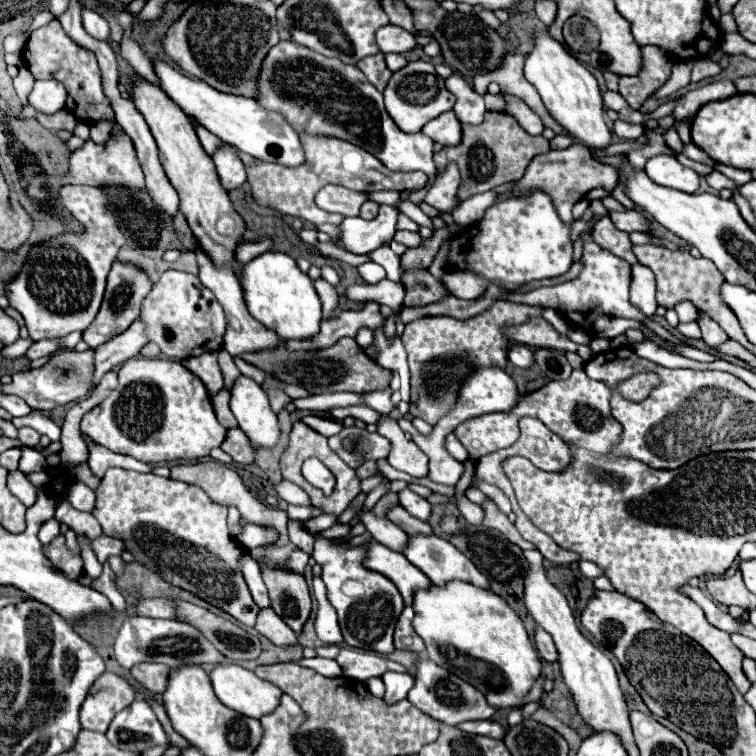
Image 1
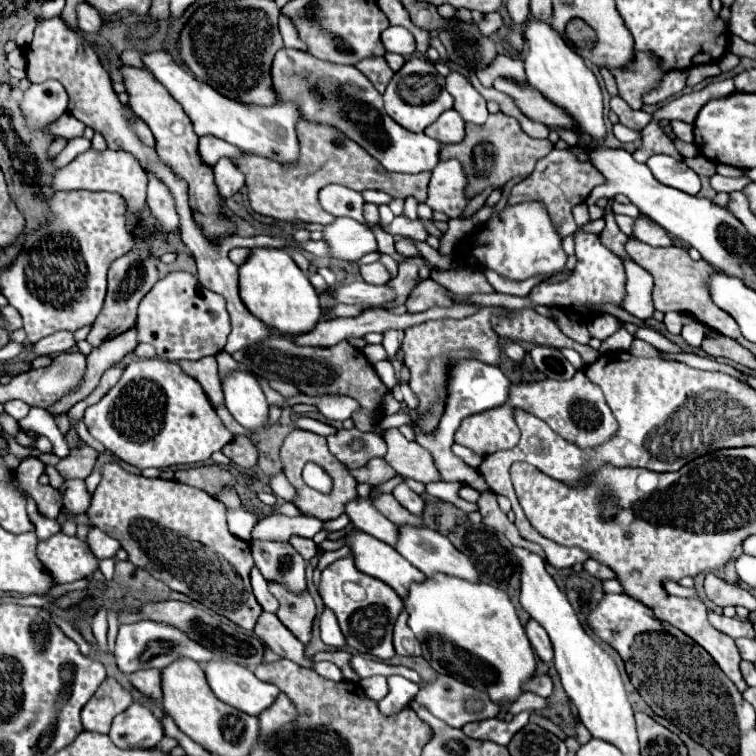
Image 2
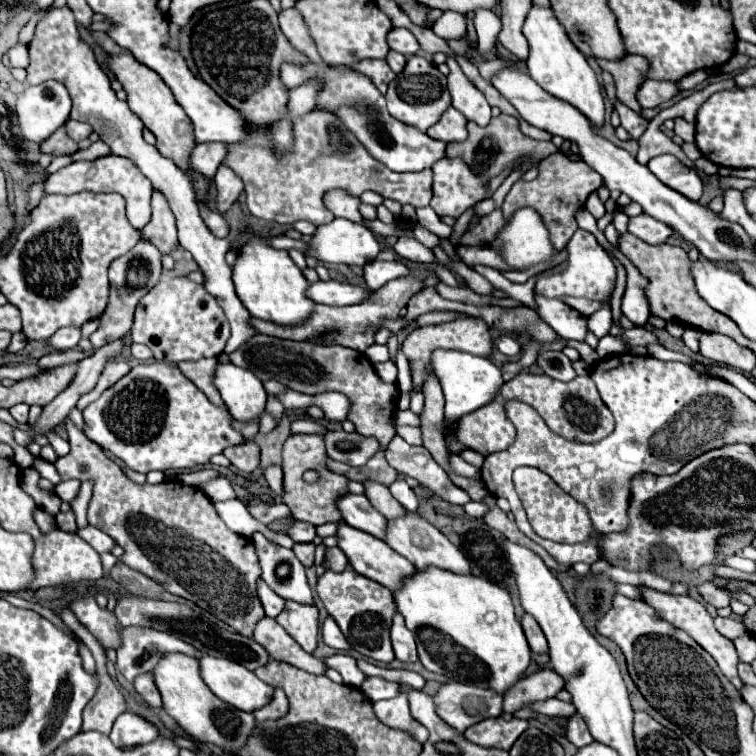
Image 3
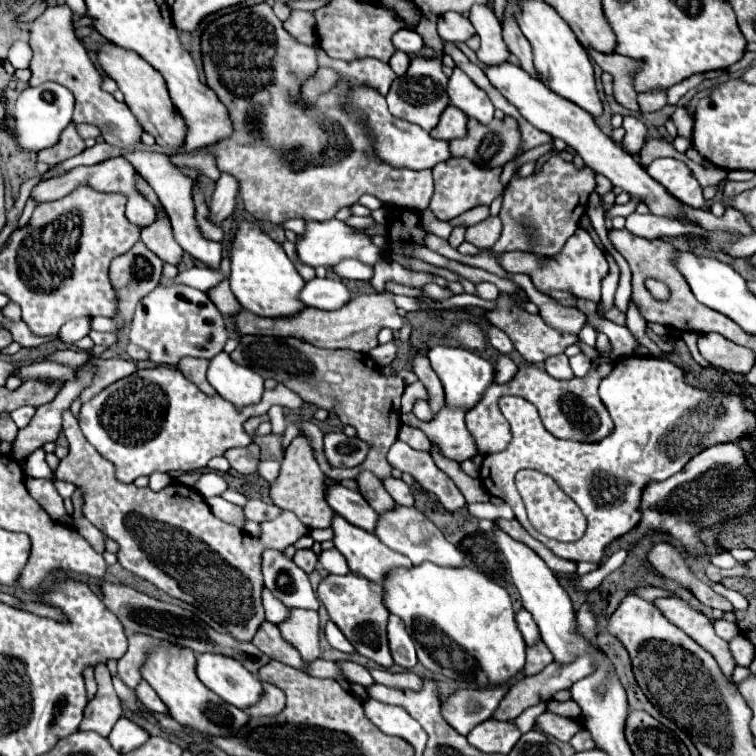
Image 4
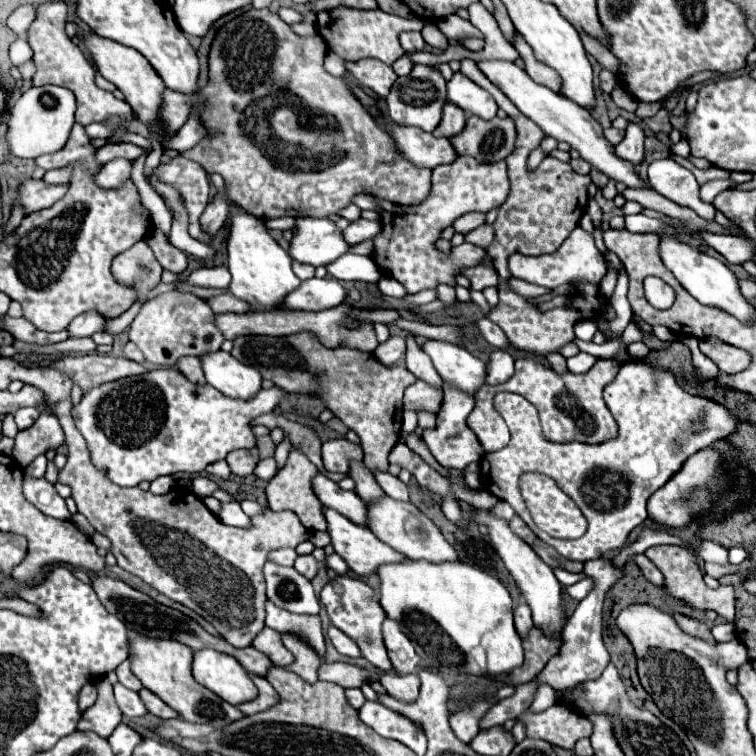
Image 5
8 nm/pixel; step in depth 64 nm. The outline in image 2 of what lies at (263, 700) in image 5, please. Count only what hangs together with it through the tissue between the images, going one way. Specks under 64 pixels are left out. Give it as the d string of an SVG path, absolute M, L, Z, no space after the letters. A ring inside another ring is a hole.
M278 694L278 698L274 700L274 704L270 708L266 708L264 712L260 712L258 720L260 720L260 736L272 736L274 732L278 732L280 726L292 722L296 718L296 710L292 706L292 702L288 700L286 694Z

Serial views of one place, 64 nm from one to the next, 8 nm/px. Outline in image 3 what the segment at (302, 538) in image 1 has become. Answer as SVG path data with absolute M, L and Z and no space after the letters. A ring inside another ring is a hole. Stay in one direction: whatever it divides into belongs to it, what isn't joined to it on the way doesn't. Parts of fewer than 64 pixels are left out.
M294 544L294 554L304 564L304 568L314 564L314 544Z

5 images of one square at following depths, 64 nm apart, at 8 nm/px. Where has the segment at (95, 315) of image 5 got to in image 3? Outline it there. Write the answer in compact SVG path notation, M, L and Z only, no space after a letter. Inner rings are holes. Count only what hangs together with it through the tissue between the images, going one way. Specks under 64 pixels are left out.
M64 326L50 338L50 346L54 350L70 350L76 348L80 338L82 338L82 326Z

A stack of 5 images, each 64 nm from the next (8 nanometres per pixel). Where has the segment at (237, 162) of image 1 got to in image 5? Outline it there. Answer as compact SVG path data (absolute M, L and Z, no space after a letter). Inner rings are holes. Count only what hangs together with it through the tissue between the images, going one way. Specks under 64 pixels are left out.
M226 192L224 194L218 194L204 210L204 214L200 216L200 226L204 228L204 232L208 232L210 236L214 236L224 220L228 216L228 198L226 198Z

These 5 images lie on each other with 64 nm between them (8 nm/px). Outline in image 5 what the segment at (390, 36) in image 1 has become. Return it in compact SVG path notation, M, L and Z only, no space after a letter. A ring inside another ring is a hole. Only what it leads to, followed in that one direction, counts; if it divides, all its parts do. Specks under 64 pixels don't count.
M402 32L402 34L400 34L400 44L402 44L402 48L404 48L408 54L420 52L420 50L424 50L424 46L426 46L426 42L424 42L424 38L422 38L420 32Z

